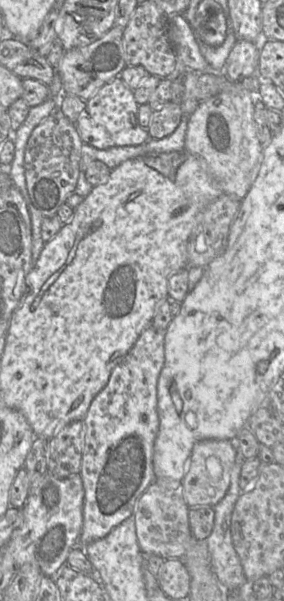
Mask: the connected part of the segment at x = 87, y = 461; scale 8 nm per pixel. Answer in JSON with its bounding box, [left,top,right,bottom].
[80,326,165,545]

